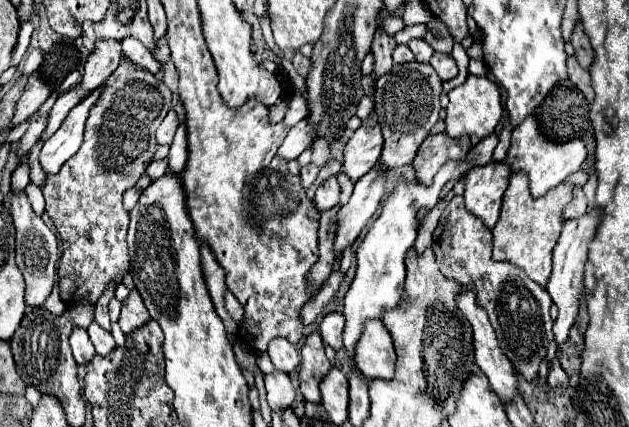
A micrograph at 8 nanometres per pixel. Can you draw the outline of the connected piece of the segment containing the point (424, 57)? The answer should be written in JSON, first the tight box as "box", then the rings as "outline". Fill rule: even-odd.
{"box":[407,38,433,62],"outline":[[[421,38],[411,40],[407,46],[409,46],[411,52],[415,54],[415,60],[417,60],[417,62],[429,62],[431,56],[433,56],[433,48],[431,48],[425,40],[421,40]]]}

